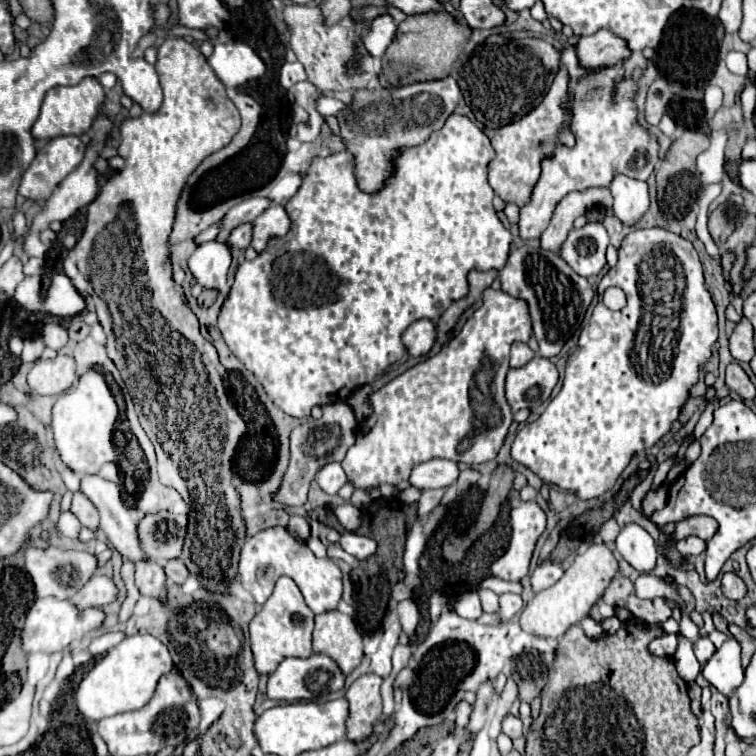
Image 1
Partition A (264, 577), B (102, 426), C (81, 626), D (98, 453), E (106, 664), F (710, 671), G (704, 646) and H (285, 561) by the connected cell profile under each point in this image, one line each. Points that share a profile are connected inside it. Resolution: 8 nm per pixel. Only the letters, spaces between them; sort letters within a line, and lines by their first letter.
A H
B D
C
E
F
G

